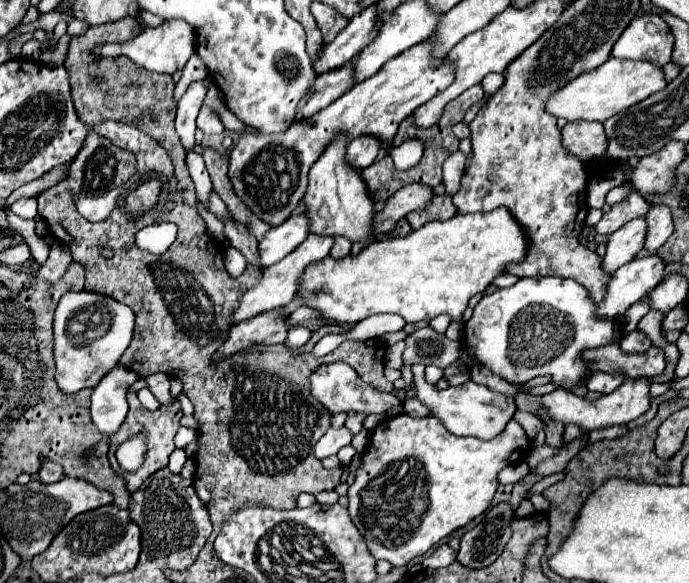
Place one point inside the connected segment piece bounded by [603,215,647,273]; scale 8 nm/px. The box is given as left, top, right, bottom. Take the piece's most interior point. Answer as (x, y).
(623, 245)

